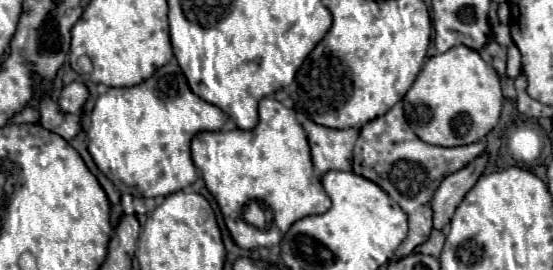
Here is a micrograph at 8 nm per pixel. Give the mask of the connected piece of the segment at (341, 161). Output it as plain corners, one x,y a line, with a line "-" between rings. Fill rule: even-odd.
305,120
303,128
309,138
311,158
317,176
323,176
329,170
351,170
353,146
359,136
359,130
333,130
319,126
313,120

